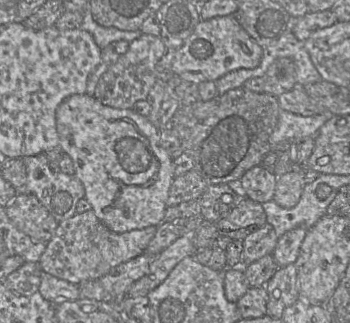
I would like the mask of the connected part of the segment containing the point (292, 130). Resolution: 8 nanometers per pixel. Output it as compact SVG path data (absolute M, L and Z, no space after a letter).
M280 109L278 124L271 135L271 149L281 142L293 142L306 137L316 137L323 125L332 118L331 113L301 116Z

